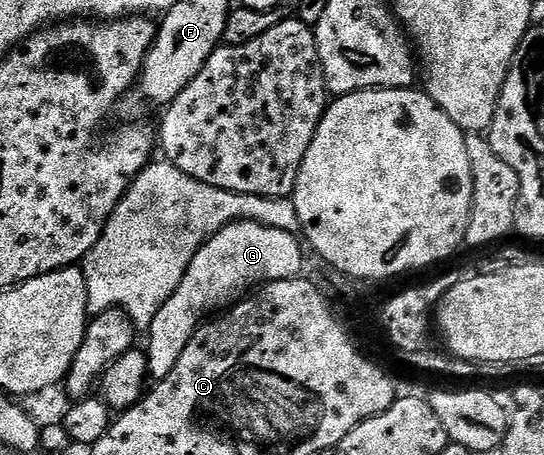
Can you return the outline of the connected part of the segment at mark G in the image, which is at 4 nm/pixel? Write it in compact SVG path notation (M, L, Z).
M239 221L222 227L206 244L202 244L194 260L190 260L190 268L186 268L182 284L178 284L174 296L158 308L158 316L154 316L152 325L148 327L146 353L149 371L156 376L170 373L174 364L178 364L178 356L182 356L182 348L190 344L194 332L205 319L235 306L253 288L301 277L303 249L305 247L297 235L273 226Z

